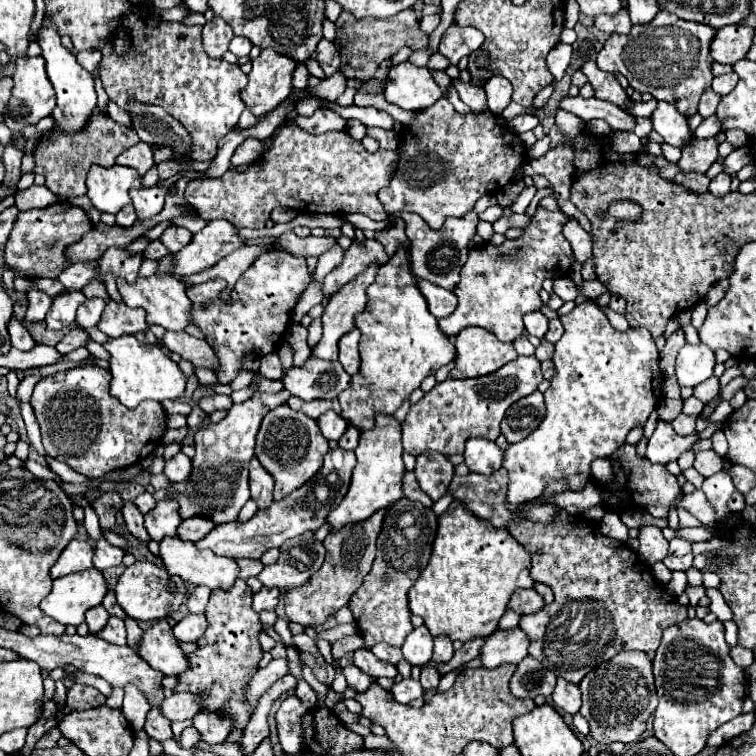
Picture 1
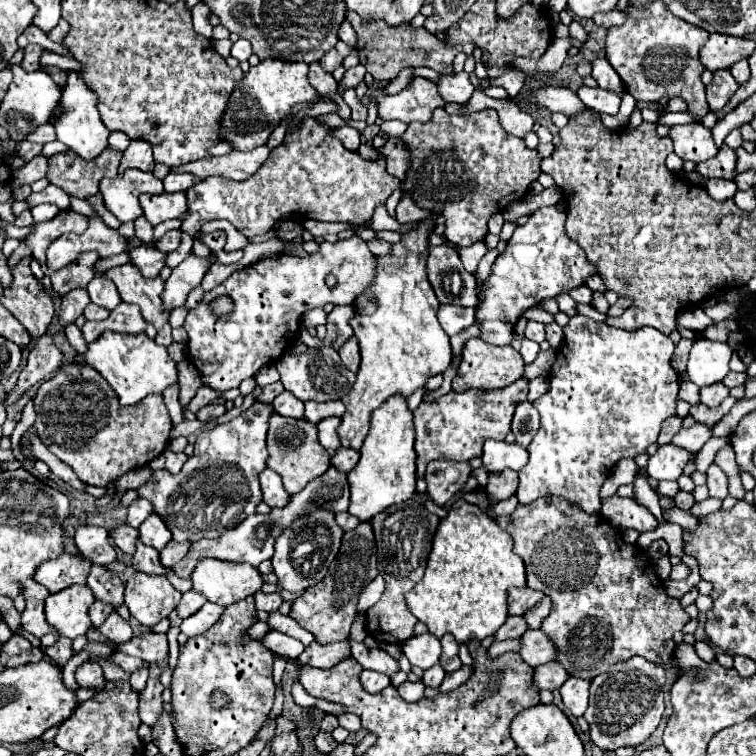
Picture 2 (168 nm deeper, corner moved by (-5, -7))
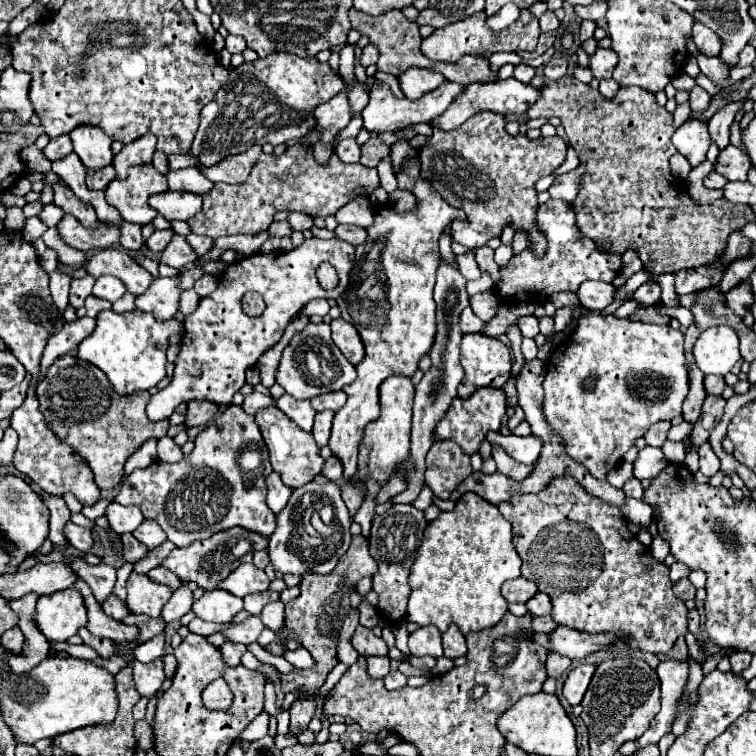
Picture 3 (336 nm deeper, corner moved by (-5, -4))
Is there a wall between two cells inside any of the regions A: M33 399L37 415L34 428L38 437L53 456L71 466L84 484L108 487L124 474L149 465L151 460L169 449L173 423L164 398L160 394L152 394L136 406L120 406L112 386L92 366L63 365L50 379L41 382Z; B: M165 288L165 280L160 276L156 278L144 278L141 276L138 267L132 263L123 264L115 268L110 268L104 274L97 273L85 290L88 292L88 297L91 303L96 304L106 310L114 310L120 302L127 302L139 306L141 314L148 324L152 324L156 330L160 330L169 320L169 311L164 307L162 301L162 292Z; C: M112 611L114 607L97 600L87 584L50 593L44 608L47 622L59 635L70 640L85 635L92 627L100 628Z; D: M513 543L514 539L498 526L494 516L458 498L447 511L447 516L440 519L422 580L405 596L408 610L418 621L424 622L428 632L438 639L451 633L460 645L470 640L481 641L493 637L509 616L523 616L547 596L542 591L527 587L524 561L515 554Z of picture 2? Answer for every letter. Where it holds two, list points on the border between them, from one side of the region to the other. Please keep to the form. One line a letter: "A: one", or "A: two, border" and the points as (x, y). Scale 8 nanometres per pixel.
A: one
B: two, border (104, 273), (113, 283), (122, 300)
C: two, border (96, 598), (88, 609), (89, 620), (93, 626)
D: two, border (526, 587), (515, 586), (507, 591), (506, 606), (509, 615)

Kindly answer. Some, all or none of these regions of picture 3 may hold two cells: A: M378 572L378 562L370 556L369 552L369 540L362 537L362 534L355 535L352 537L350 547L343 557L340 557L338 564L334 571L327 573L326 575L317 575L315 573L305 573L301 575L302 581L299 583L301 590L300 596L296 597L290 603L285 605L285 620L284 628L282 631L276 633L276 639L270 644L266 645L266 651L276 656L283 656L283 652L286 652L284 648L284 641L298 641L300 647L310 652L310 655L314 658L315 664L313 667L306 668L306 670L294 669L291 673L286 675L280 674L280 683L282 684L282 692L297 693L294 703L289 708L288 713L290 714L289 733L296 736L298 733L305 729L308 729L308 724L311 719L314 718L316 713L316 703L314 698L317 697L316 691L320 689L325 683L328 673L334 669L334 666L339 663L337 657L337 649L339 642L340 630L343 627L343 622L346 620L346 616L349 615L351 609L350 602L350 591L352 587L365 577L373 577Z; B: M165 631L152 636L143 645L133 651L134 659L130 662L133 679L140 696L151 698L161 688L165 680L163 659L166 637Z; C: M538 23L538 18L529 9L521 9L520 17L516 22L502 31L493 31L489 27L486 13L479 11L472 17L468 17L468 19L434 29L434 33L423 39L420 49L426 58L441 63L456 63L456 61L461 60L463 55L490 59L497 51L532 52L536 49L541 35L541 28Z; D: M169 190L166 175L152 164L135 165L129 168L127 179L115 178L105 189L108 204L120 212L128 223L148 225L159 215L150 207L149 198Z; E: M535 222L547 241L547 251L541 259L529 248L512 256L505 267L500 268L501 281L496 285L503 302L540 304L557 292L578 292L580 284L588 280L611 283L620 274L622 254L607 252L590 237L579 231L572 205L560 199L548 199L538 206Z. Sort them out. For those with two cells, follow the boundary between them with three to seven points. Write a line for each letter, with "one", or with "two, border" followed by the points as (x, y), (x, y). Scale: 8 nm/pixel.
A: one
B: two, border (134, 658), (141, 662), (152, 661), (158, 656), (161, 658)
C: one
D: one
E: one

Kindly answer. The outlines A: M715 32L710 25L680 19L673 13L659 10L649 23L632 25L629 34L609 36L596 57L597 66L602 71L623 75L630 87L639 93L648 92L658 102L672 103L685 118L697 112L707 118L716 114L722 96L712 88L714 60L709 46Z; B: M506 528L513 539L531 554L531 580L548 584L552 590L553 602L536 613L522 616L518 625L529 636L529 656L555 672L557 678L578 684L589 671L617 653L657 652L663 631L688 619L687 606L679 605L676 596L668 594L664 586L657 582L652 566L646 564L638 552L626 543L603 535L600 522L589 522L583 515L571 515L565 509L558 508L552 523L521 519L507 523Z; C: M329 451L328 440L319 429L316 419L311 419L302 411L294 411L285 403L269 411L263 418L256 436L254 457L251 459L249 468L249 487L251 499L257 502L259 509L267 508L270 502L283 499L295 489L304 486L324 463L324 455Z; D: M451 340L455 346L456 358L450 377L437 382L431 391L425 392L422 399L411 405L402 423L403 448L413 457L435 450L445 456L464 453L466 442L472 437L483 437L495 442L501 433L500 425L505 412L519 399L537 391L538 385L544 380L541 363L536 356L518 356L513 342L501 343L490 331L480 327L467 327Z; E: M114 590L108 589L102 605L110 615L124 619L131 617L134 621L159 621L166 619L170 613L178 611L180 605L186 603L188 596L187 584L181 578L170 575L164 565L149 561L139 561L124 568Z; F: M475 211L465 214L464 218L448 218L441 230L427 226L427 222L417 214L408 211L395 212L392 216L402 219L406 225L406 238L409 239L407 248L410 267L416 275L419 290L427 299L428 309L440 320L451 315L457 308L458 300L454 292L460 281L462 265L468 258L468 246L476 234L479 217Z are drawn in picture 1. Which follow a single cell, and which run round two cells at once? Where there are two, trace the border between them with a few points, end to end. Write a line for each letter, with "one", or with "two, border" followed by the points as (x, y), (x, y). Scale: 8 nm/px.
A: two, border (711, 86), (708, 85), (700, 94), (697, 104), (698, 111)
B: one
C: two, border (254, 457), (273, 478), (272, 494), (274, 499)
D: two, border (518, 356), (489, 374), (463, 378), (450, 377)
E: two, border (114, 589), (116, 602), (126, 615)
F: two, border (417, 278), (434, 282), (453, 292)

